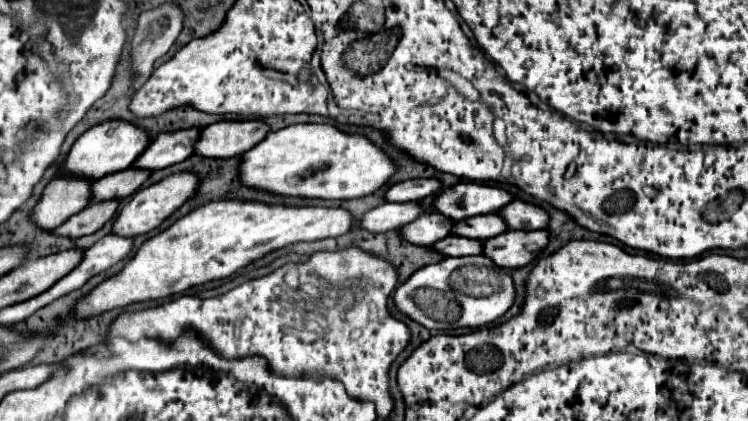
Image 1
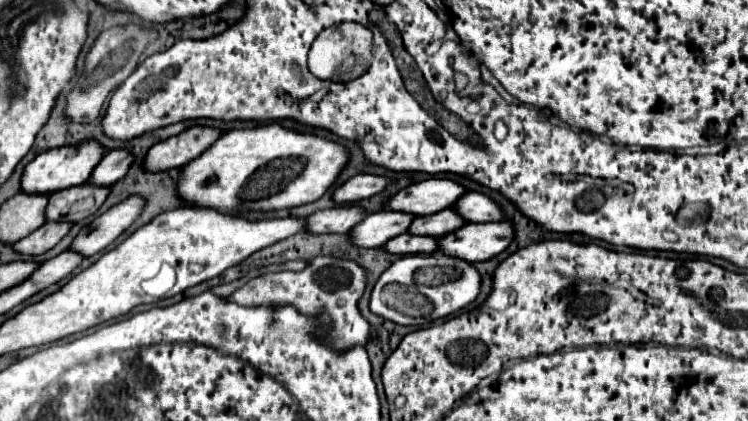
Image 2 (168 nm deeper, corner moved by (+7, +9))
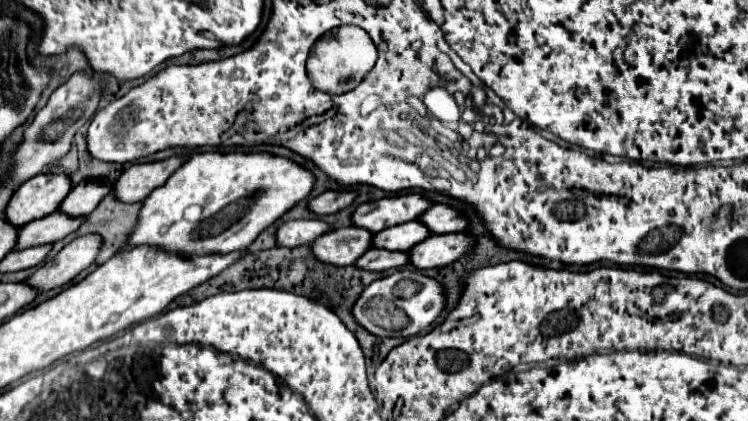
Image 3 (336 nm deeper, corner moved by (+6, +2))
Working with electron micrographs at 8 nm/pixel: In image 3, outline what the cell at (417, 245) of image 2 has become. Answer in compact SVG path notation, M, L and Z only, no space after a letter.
M371 249L369 253L363 253L363 257L359 257L359 261L355 261L357 269L367 269L367 271L389 271L389 269L397 269L409 263L409 259L405 257L407 253L401 251L385 251L385 249Z

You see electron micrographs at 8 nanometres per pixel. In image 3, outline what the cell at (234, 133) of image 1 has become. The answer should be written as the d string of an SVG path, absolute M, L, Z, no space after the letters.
M171 157L157 163L131 165L113 183L111 195L123 203L141 203L153 189L161 187L183 161L181 157Z

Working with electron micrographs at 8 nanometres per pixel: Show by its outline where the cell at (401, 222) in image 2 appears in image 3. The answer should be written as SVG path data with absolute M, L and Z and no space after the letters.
M347 227L325 233L309 249L311 255L321 263L333 267L347 267L353 265L365 251L371 249L371 239L373 233L365 229Z

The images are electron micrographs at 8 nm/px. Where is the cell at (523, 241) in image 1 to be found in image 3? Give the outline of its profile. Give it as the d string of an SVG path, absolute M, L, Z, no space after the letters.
M445 233L445 235L431 235L427 241L413 245L407 251L409 261L415 269L433 269L443 267L457 261L475 245L475 239L465 233Z

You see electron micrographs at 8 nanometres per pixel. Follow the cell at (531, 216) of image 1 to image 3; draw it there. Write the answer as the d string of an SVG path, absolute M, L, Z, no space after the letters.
M431 205L431 209L427 209L427 213L419 217L419 221L423 221L423 225L431 229L431 233L459 233L469 227L469 221L449 205Z

